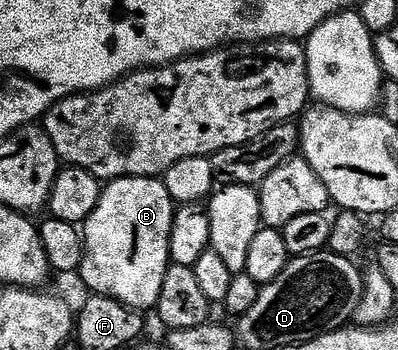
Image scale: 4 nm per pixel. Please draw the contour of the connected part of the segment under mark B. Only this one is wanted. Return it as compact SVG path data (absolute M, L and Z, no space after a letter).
M124 176L103 185L100 201L82 225L84 257L78 269L78 276L84 279L89 293L109 296L131 308L155 309L162 294L162 278L170 263L170 230L174 202L166 190L163 179L151 176Z

